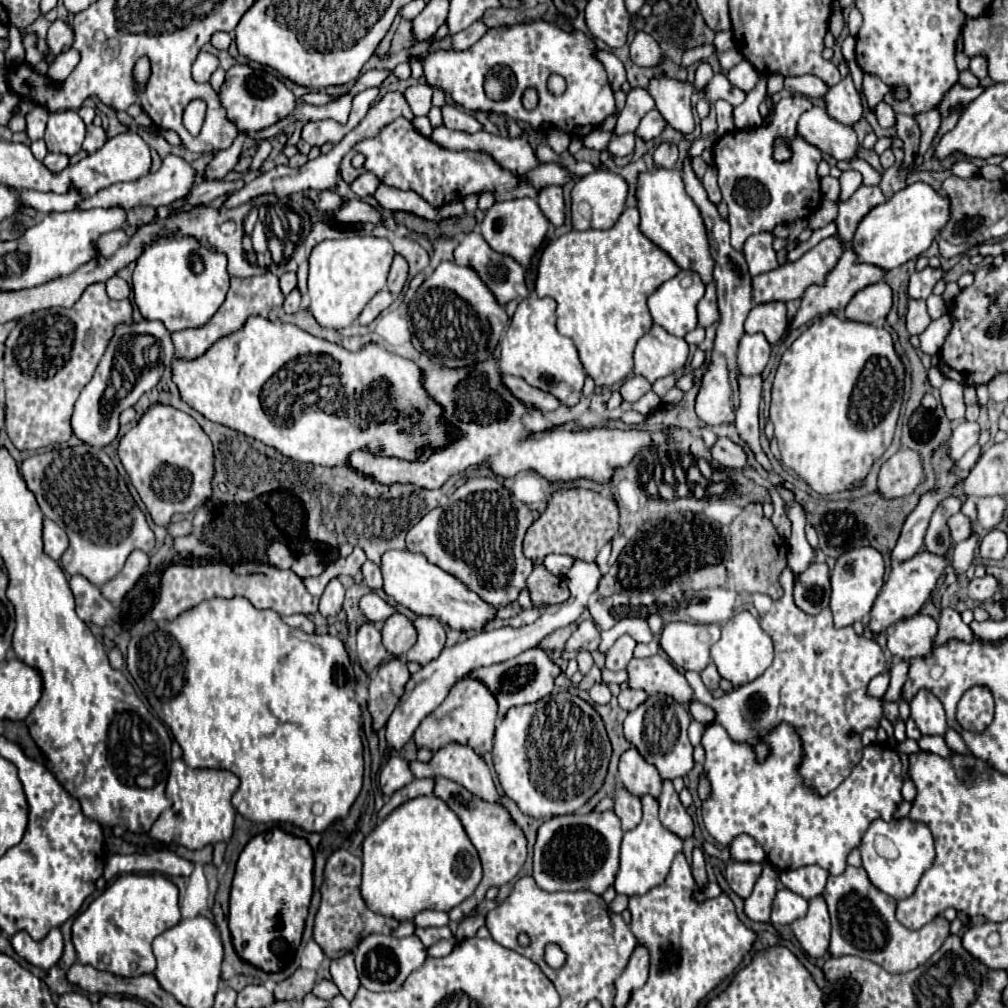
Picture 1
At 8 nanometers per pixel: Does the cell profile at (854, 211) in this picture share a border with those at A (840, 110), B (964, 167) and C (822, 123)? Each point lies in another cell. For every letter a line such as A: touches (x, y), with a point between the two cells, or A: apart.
A: apart
B: apart
C: apart

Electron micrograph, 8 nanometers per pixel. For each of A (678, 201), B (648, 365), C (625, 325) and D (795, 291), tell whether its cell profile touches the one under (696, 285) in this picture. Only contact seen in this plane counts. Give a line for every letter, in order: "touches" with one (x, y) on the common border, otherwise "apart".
A: touches (695, 272)
B: touches (668, 331)
C: touches (653, 292)
D: apart

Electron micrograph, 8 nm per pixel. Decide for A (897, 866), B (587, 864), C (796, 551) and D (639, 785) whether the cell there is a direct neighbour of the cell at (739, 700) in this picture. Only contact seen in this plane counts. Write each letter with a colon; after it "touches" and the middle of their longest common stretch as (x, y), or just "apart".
A: apart
B: apart
C: touches (791, 574)
D: apart

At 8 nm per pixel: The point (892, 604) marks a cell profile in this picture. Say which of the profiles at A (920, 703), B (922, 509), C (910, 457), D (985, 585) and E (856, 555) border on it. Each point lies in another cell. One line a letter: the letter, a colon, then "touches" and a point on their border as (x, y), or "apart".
A: apart
B: touches (908, 559)
C: apart
D: apart
E: touches (874, 601)

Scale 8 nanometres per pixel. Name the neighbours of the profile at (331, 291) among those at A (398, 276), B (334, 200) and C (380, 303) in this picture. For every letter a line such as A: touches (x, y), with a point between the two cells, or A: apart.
A: touches (389, 270)
B: apart
C: touches (366, 304)

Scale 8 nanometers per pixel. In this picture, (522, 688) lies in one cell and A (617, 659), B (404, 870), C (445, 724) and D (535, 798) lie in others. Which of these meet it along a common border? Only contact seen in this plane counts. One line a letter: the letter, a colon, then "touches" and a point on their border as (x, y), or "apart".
A: apart
B: apart
C: touches (489, 691)
D: touches (525, 704)

